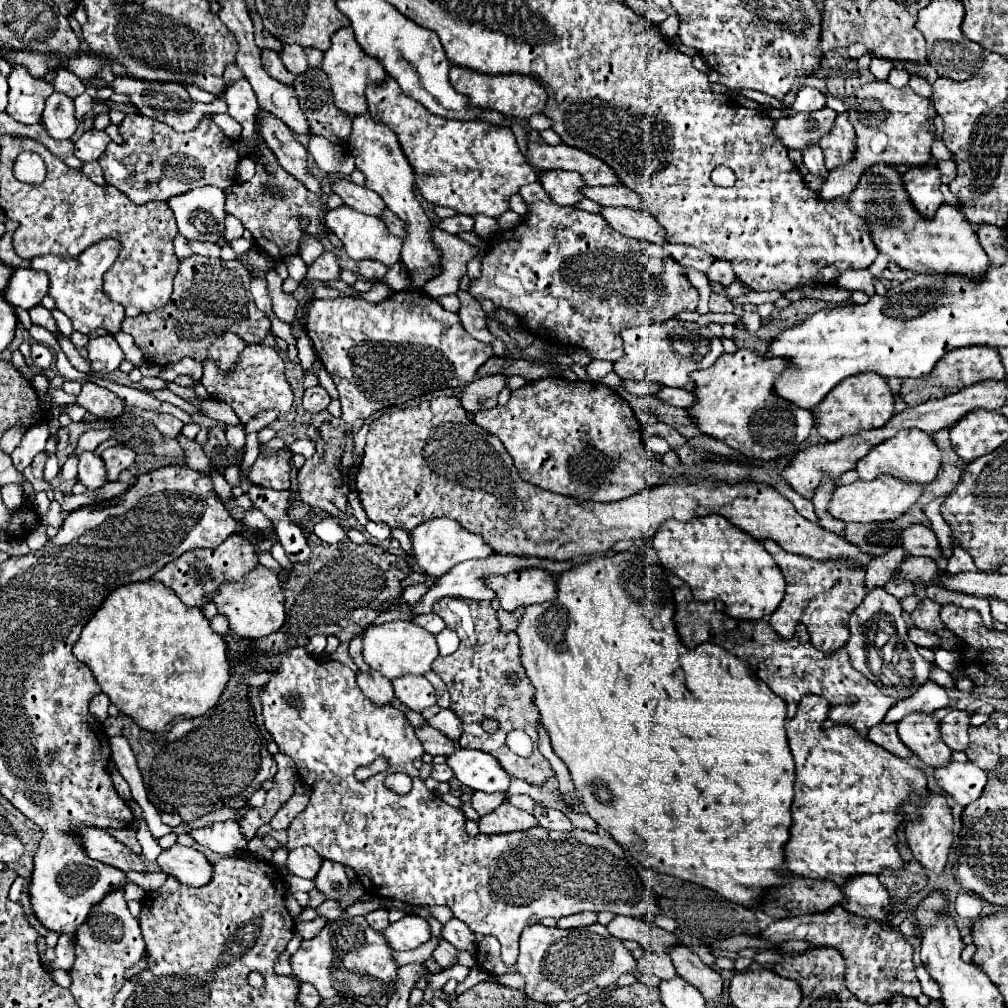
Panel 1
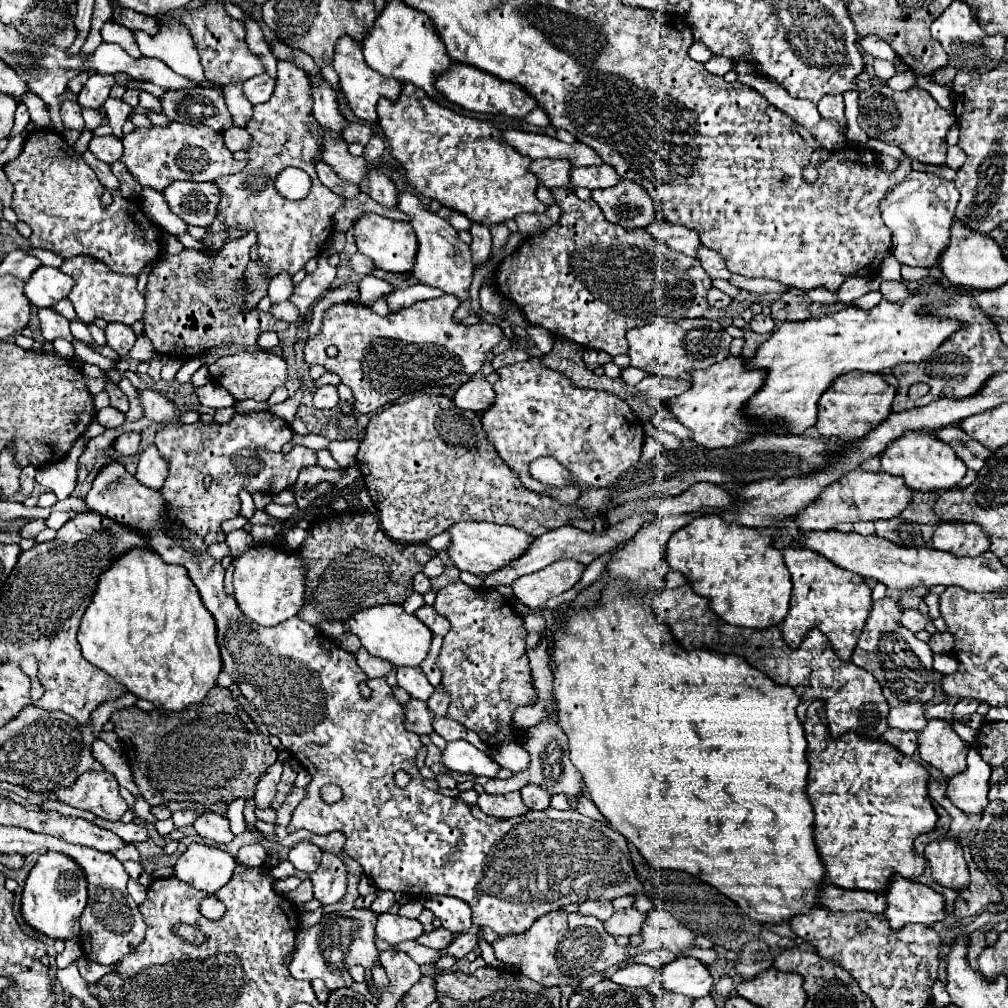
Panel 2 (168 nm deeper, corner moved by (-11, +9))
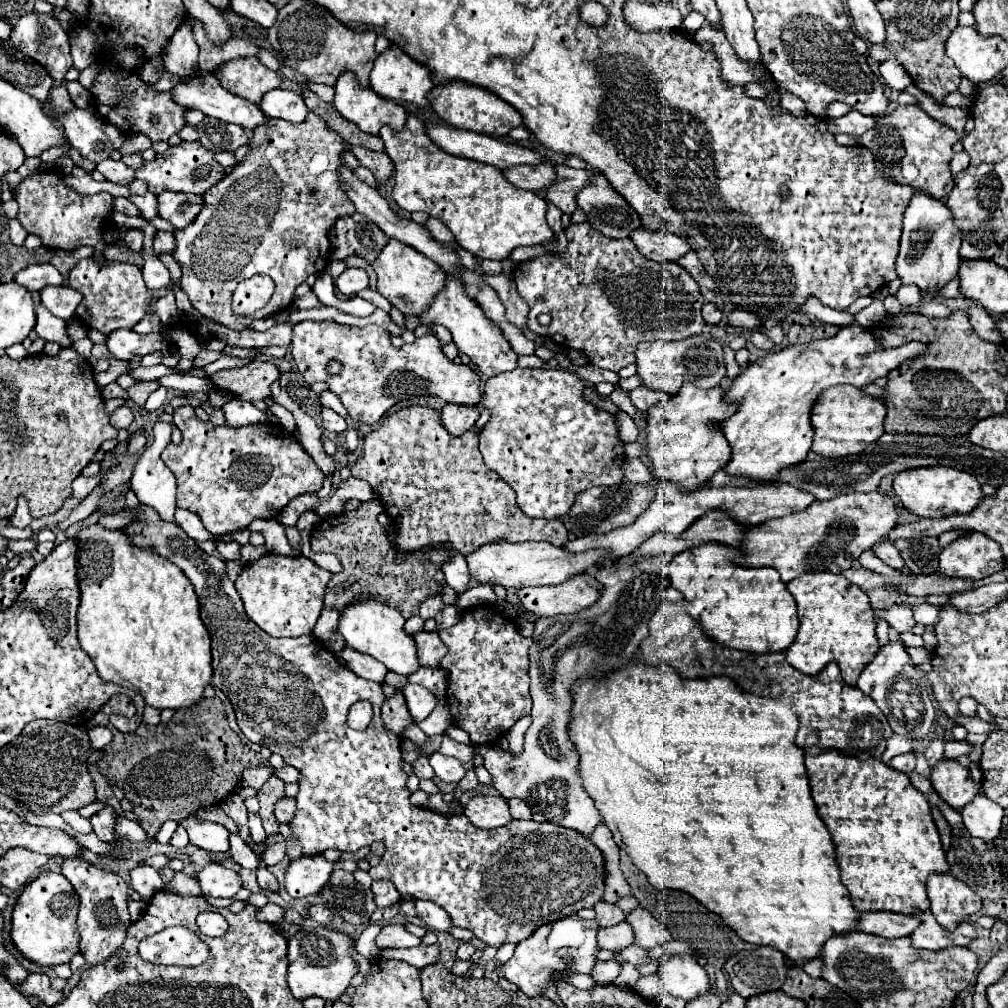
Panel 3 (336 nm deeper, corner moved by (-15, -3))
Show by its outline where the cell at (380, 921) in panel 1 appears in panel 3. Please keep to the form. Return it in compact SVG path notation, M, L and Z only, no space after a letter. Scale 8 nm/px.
M374 880L372 882L372 892L374 892L374 900L376 900L378 908L394 906L400 900L400 894L390 880Z

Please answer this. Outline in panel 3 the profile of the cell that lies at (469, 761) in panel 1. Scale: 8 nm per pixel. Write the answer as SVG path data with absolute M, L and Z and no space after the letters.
M440 752L430 756L430 766L434 768L436 776L446 780L446 782L460 782L464 778L464 774L466 774L466 770L462 768L462 764L456 758L444 756Z

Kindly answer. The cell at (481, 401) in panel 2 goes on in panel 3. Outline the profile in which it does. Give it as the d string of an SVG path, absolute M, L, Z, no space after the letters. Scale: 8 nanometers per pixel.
M446 404L440 412L440 422L450 436L460 436L474 428L478 416L478 408L460 408L458 404Z

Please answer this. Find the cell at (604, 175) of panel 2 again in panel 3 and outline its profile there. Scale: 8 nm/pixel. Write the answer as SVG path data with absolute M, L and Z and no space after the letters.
M556 164L556 184L546 190L546 200L558 206L564 214L572 214L576 210L576 192L590 180L588 170L574 170L570 166Z

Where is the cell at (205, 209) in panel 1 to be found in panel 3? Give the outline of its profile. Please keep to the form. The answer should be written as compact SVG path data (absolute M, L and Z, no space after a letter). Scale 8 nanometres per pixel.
M162 192L158 196L158 214L160 218L168 220L174 228L184 228L190 224L192 218L196 218L202 204L202 196L196 194Z

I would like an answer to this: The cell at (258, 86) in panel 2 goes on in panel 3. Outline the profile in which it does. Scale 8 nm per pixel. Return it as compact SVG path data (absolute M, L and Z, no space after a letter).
M272 90L260 102L260 110L270 118L282 118L292 124L300 124L308 116L308 106L302 96L292 90Z

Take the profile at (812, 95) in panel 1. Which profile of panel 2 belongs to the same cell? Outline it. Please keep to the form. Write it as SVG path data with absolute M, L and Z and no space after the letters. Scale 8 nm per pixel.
M828 94L828 96L822 96L818 100L818 112L822 118L834 118L834 120L840 120L840 124L844 124L846 128L846 118L844 118L844 102L842 102L842 96L840 94Z

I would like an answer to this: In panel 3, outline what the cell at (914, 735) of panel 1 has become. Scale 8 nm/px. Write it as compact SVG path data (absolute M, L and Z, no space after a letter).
M940 760L930 772L930 782L940 798L958 812L980 792L980 786L970 778L968 768L960 766L956 760Z

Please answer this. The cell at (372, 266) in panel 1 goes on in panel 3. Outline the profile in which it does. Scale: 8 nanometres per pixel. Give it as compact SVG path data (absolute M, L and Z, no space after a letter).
M346 268L338 278L334 278L334 286L344 296L358 294L360 290L368 288L368 274L362 268Z

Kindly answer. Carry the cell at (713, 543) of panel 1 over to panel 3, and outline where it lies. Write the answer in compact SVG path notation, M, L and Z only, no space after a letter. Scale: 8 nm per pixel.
M723 544L692 548L692 552L682 552L670 562L670 582L684 594L686 612L702 626L710 640L754 654L784 652L798 634L796 602L774 568L736 566L734 561L739 555L739 548Z

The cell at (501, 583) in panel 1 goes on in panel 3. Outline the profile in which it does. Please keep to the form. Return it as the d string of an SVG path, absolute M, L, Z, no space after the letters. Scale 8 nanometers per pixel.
M572 576L564 584L548 588L522 588L518 592L520 602L528 612L538 616L558 616L580 612L580 608L592 606L602 594L602 586L594 576Z

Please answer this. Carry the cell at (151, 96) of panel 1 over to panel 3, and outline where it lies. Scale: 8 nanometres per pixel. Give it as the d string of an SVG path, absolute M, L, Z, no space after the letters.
M206 118L202 124L198 124L200 142L212 150L212 152L236 152L242 144L250 142L250 136L246 136L246 130L236 124L224 124L216 118Z

